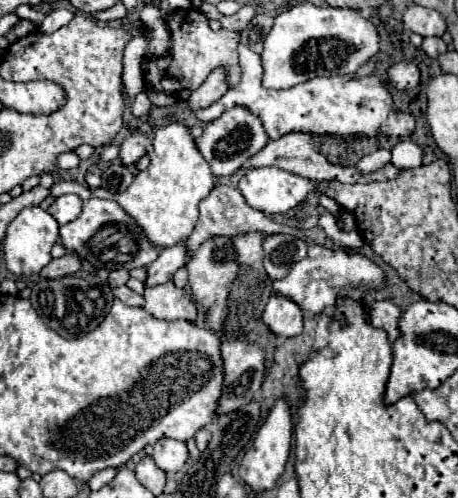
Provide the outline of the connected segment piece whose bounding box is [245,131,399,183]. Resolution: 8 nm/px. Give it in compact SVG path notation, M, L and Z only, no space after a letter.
M293 131L293 133L287 133L275 141L269 141L265 145L263 151L259 151L257 155L253 155L251 159L247 159L245 163L245 169L251 169L251 167L263 167L263 165L273 165L273 167L279 167L279 169L285 169L285 171L291 171L295 175L301 175L301 177L307 177L307 179L315 179L315 181L341 181L341 183L371 183L371 181L389 181L393 177L397 177L397 167L393 163L387 163L385 167L369 173L369 175L361 175L357 171L355 165L333 165L327 161L325 155L321 155L315 145L313 145L313 135L311 133L303 133L303 131Z

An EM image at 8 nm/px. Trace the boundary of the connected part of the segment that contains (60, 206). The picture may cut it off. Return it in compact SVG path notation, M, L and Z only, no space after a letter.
M61 195L57 197L51 205L49 205L49 213L55 217L55 221L59 225L65 225L69 221L75 221L81 213L81 197L77 195Z

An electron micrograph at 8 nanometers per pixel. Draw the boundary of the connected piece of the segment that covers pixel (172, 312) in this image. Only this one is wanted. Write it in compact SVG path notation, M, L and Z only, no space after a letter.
M171 281L157 287L147 287L145 301L147 301L145 311L157 319L165 319L165 321L175 321L175 319L195 321L197 319L197 307L187 297L187 291L177 289Z

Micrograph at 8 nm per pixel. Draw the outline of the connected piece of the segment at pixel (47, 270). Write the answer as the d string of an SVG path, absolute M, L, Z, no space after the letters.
M67 253L59 259L51 259L51 263L45 265L39 275L45 279L57 279L57 277L65 277L65 275L75 275L79 269L81 269L79 259L73 253Z

